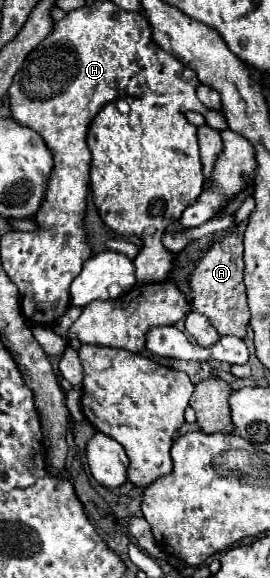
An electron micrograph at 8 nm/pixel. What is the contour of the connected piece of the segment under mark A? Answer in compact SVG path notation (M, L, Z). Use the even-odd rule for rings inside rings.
M229 234L203 252L193 270L189 286L193 290L193 312L205 314L221 336L231 334L245 338L249 308L243 284L243 240L239 234Z

